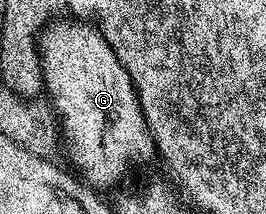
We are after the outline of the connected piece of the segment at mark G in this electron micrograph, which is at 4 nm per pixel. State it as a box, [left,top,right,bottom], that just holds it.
[38,17,157,189]

